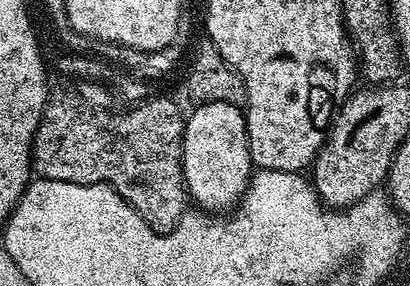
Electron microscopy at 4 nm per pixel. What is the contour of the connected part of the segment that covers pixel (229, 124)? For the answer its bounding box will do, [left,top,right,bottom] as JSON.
[184,102,254,212]

